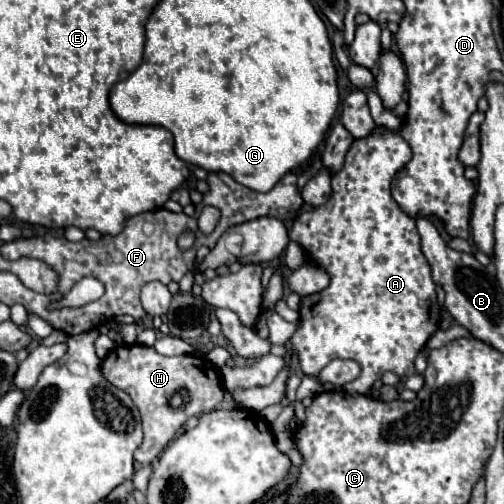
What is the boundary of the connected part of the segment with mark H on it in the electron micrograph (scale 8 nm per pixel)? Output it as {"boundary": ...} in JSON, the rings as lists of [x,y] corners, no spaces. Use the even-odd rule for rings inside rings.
{"boundary":[[[138,343],[120,345],[106,355],[106,359],[102,361],[102,371],[112,385],[124,389],[132,397],[134,405],[142,415],[144,441],[134,453],[134,459],[142,465],[152,463],[162,453],[162,449],[168,445],[168,441],[174,439],[176,431],[184,425],[188,417],[208,413],[216,409],[224,399],[224,387],[218,369],[198,355],[166,357],[160,355],[154,347]],[[174,395],[182,397],[180,407],[170,405],[170,399]]]}

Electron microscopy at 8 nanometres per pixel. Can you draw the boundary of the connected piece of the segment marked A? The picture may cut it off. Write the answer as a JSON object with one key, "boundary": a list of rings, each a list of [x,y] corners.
{"boundary":[[[374,129],[370,137],[356,139],[346,153],[346,163],[332,175],[330,199],[314,211],[304,211],[292,225],[290,239],[306,249],[308,257],[330,275],[330,285],[300,301],[300,323],[290,343],[298,355],[304,375],[318,375],[332,359],[352,359],[360,363],[360,377],[346,387],[352,395],[366,395],[376,379],[386,371],[398,377],[414,375],[414,359],[426,341],[438,331],[442,309],[436,299],[432,269],[420,251],[420,235],[414,219],[406,215],[390,195],[394,175],[410,161],[412,151],[398,133]]]}

